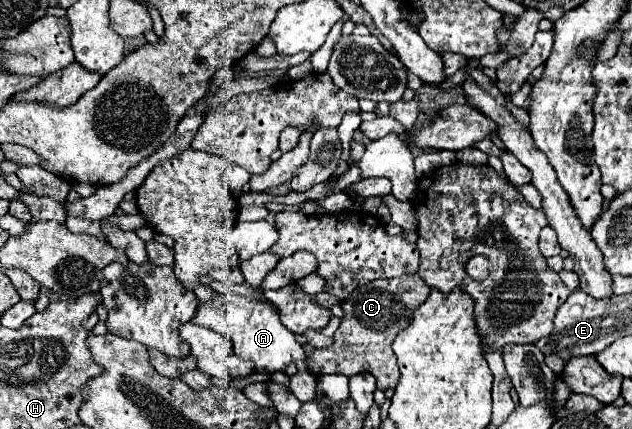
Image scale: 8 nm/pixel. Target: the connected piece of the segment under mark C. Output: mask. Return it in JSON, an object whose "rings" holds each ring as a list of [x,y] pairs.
{"rings":[[[402,275],[394,279],[376,279],[358,287],[350,299],[342,303],[344,317],[338,331],[334,333],[332,345],[324,349],[314,349],[306,361],[306,367],[314,375],[342,373],[346,377],[370,371],[376,377],[376,387],[386,391],[394,389],[400,379],[400,369],[396,355],[392,351],[392,341],[398,331],[410,325],[414,309],[418,309],[430,295],[430,287],[418,275]]]}

